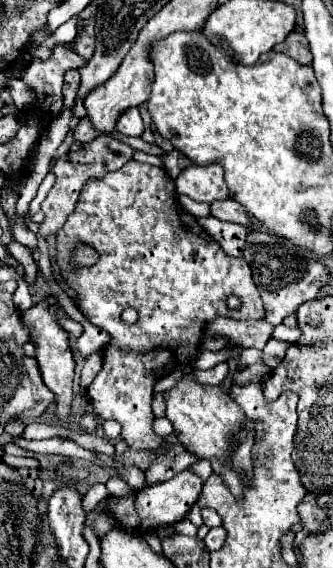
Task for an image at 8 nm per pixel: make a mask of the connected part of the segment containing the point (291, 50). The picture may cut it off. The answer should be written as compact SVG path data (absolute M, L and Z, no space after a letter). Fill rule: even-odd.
M294 30L288 34L288 38L282 42L282 44L276 44L272 48L274 52L280 52L280 54L286 54L290 58L294 58L296 62L300 64L310 64L312 62L312 54L310 54L310 46L308 46L308 40L302 32Z

